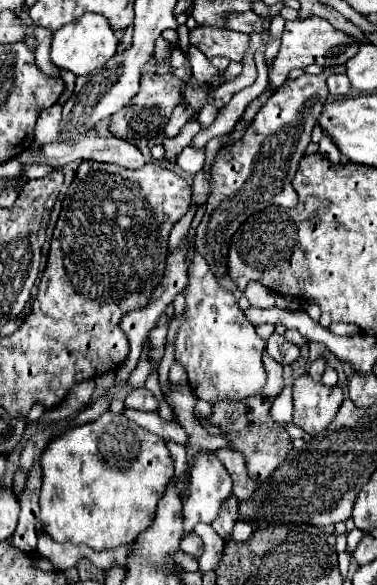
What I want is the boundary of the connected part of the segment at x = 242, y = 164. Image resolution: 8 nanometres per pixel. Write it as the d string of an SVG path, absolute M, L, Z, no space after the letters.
M331 66L317 76L303 74L295 80L287 80L257 112L241 142L219 150L215 156L211 170L213 192L209 196L203 220L197 226L195 246L199 254L205 256L211 270L219 274L219 278L227 274L227 252L231 236L247 216L271 204L285 208L293 208L297 204L297 194L291 186L291 180L299 168L307 144L311 142L313 126L317 124L321 108L329 95L325 80L331 74L343 72L345 66Z

